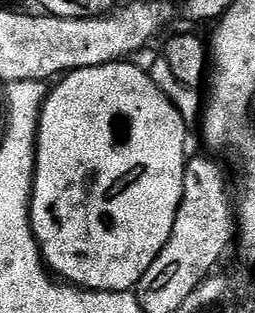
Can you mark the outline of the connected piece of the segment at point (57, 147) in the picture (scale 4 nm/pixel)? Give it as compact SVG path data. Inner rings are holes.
M114 61L110 65L76 69L72 73L63 74L51 86L48 96L44 98L44 109L40 112L40 126L36 131L36 174L32 177L32 201L28 206L32 234L36 237L43 264L59 280L69 285L107 293L127 293L135 290L136 284L142 279L150 263L154 263L162 247L166 247L166 239L170 239L170 231L174 227L174 219L178 215L178 207L182 203L184 194L186 164L184 152L188 149L189 126L174 101L171 101L138 66L128 64L132 63Z

